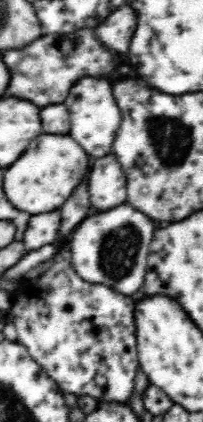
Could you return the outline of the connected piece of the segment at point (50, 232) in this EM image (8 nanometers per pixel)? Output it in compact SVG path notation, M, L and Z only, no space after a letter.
M58 211L32 217L23 233L26 252L40 249L42 245L54 243L56 241L56 229L58 229Z

